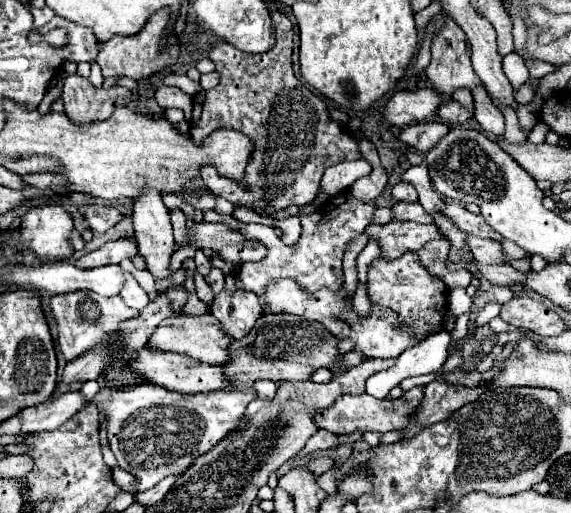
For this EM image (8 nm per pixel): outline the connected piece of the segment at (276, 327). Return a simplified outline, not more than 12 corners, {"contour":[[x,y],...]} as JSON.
{"contour":[[266,314],[232,342],[234,388],[310,380],[342,360],[320,322]]}

